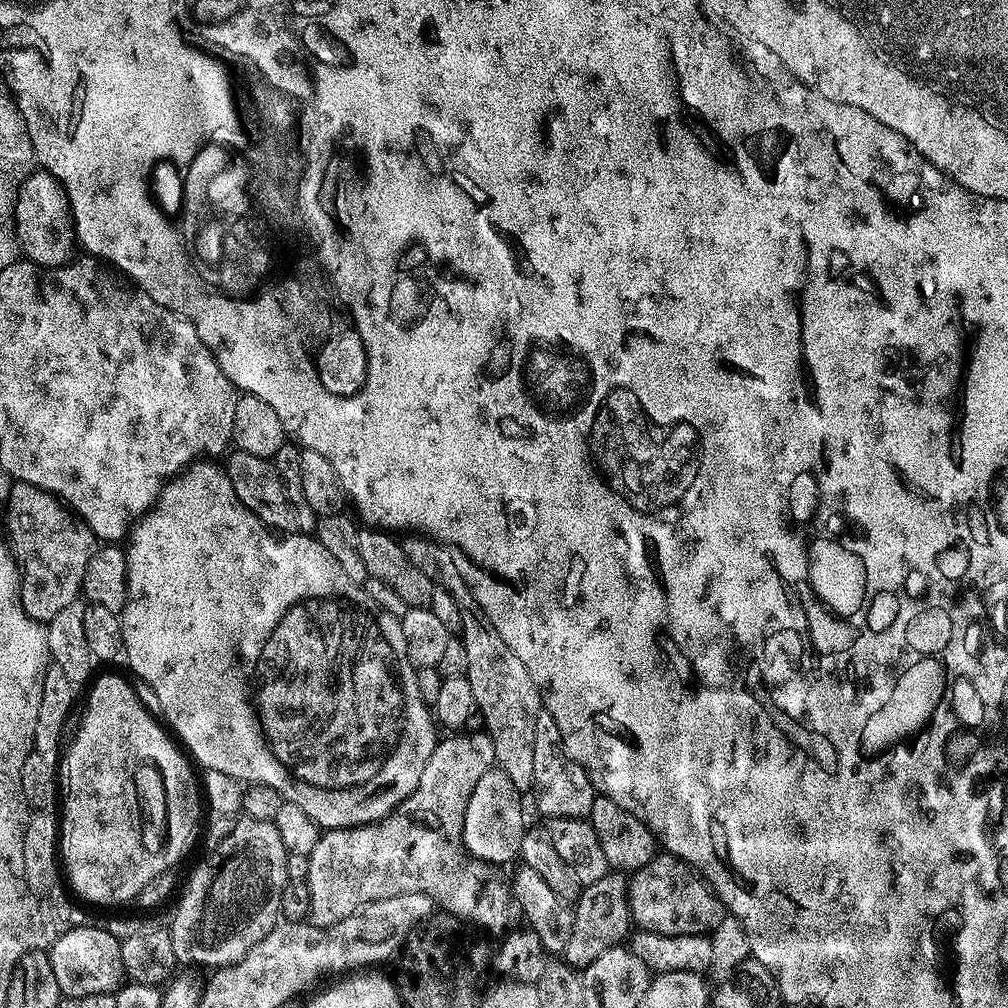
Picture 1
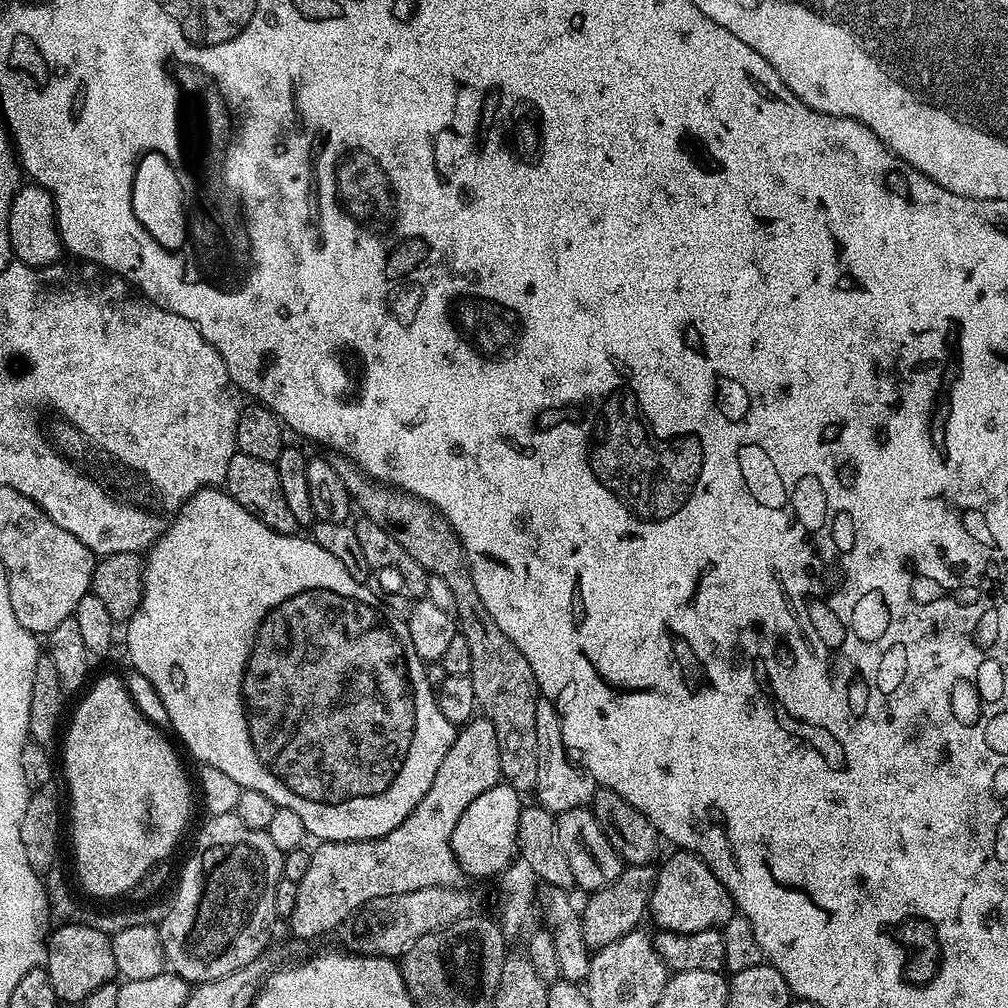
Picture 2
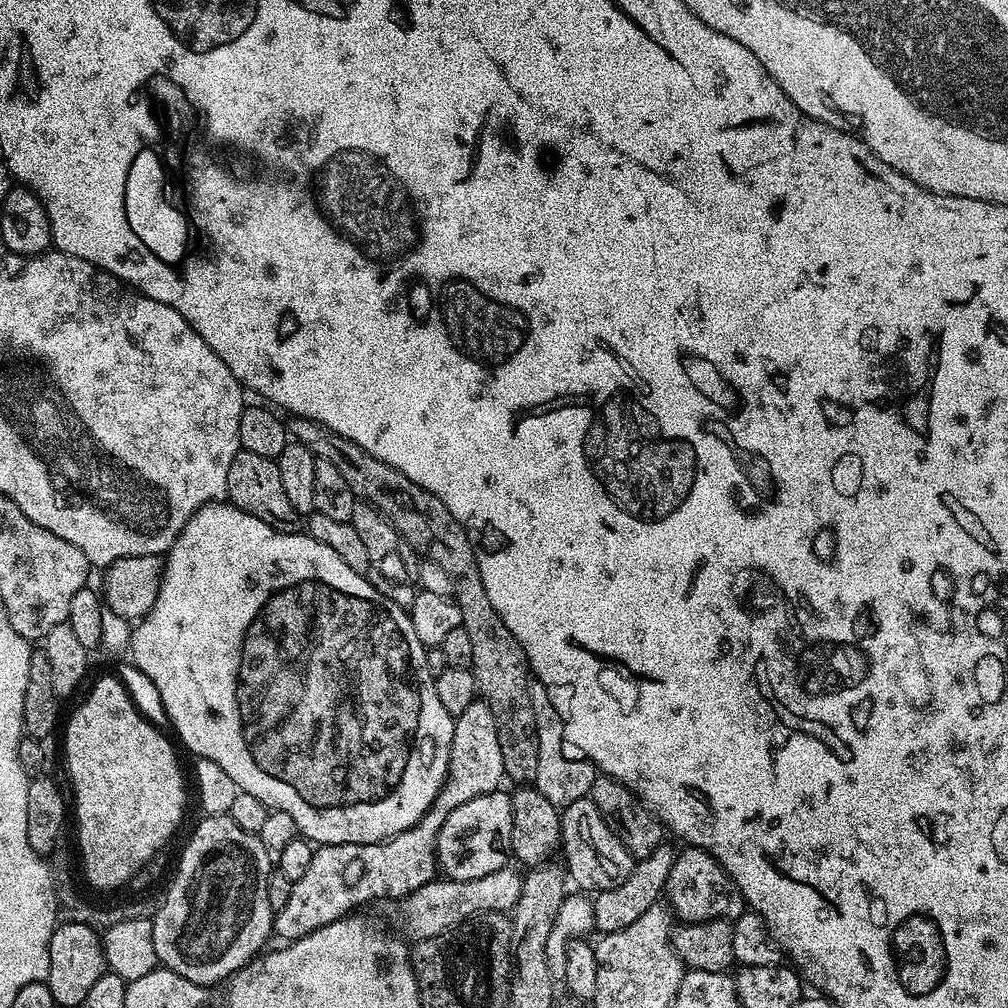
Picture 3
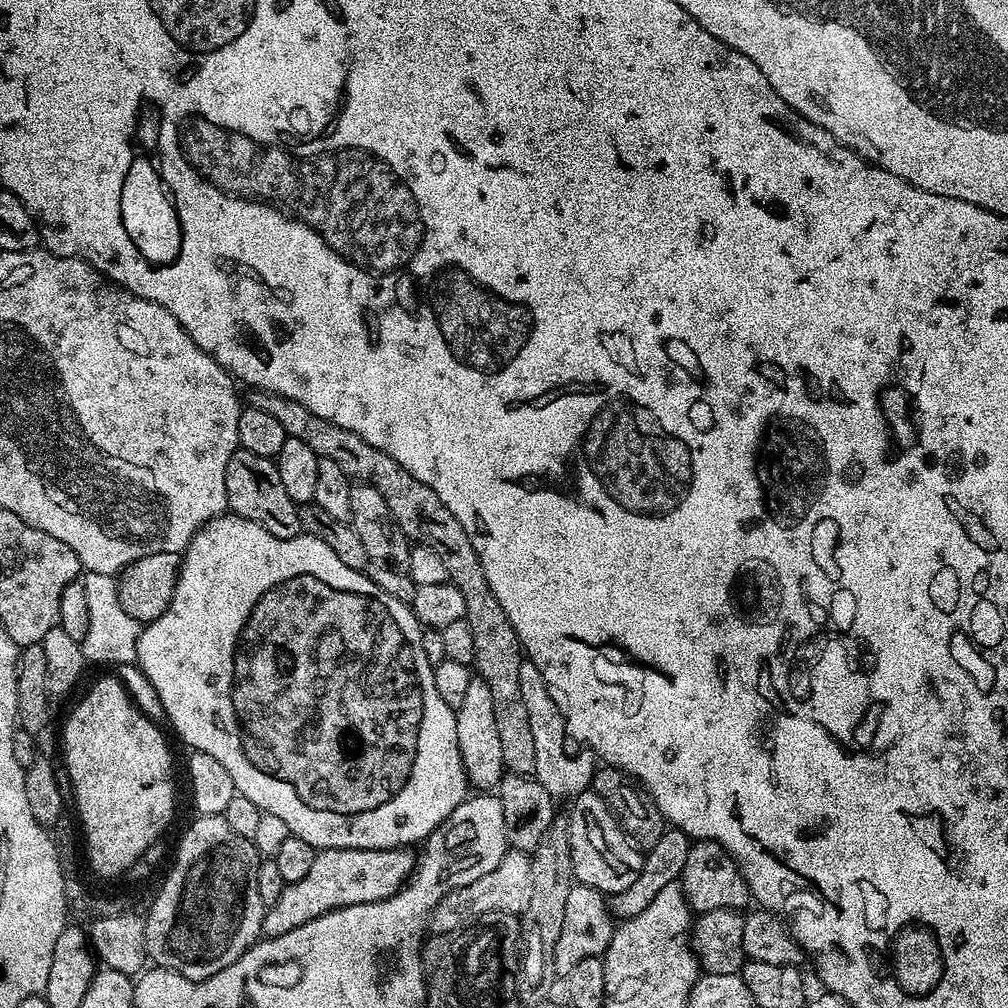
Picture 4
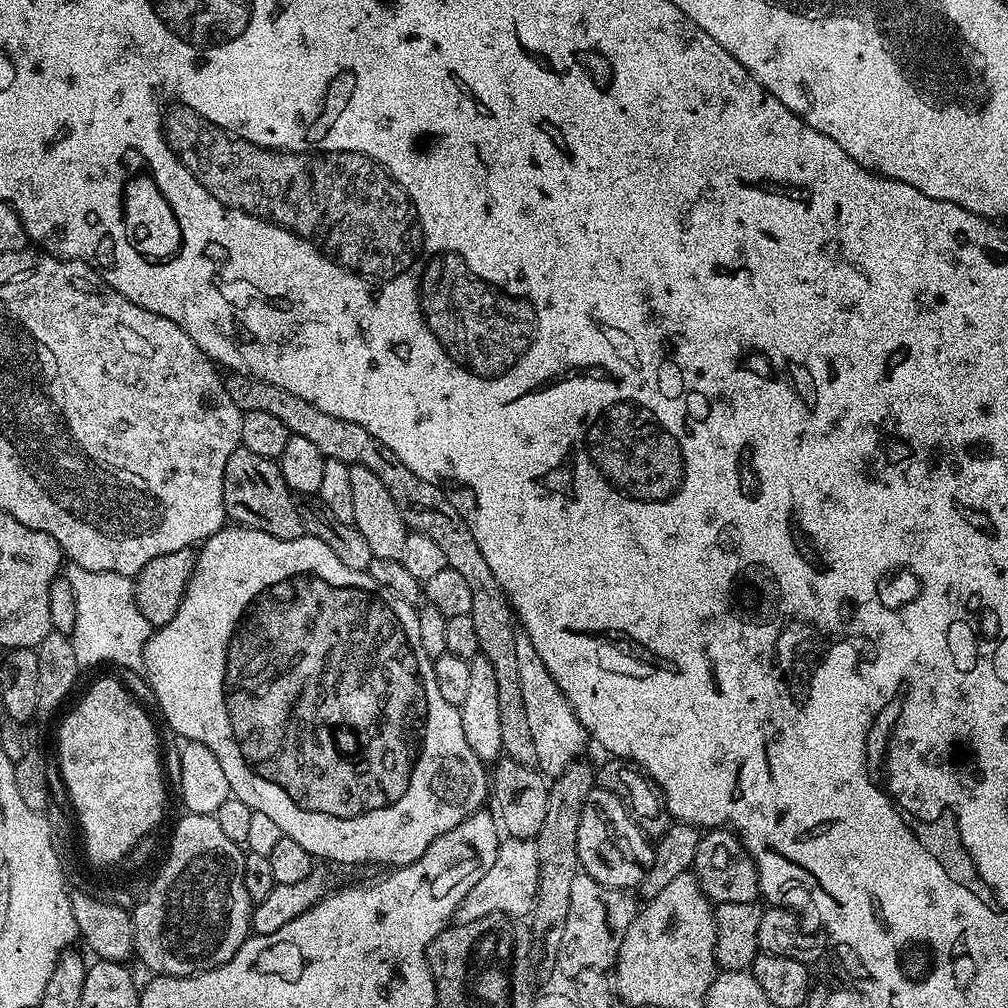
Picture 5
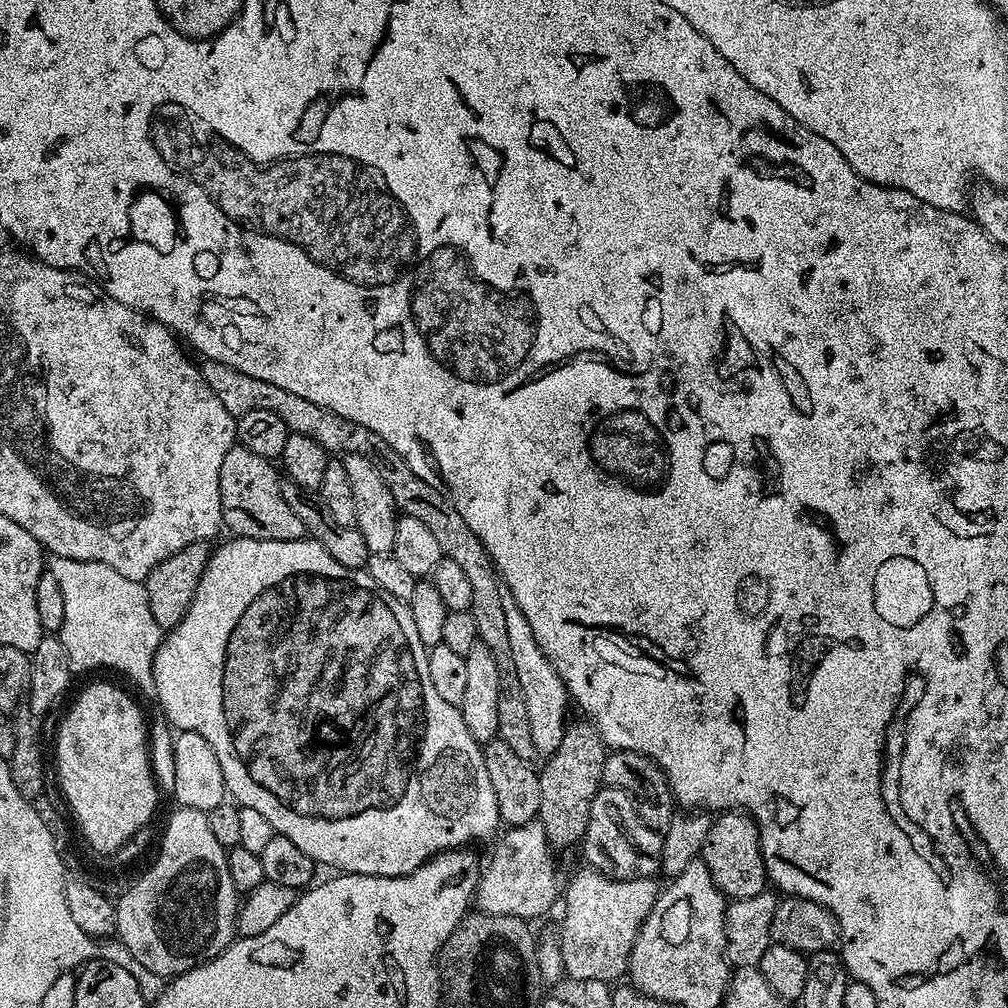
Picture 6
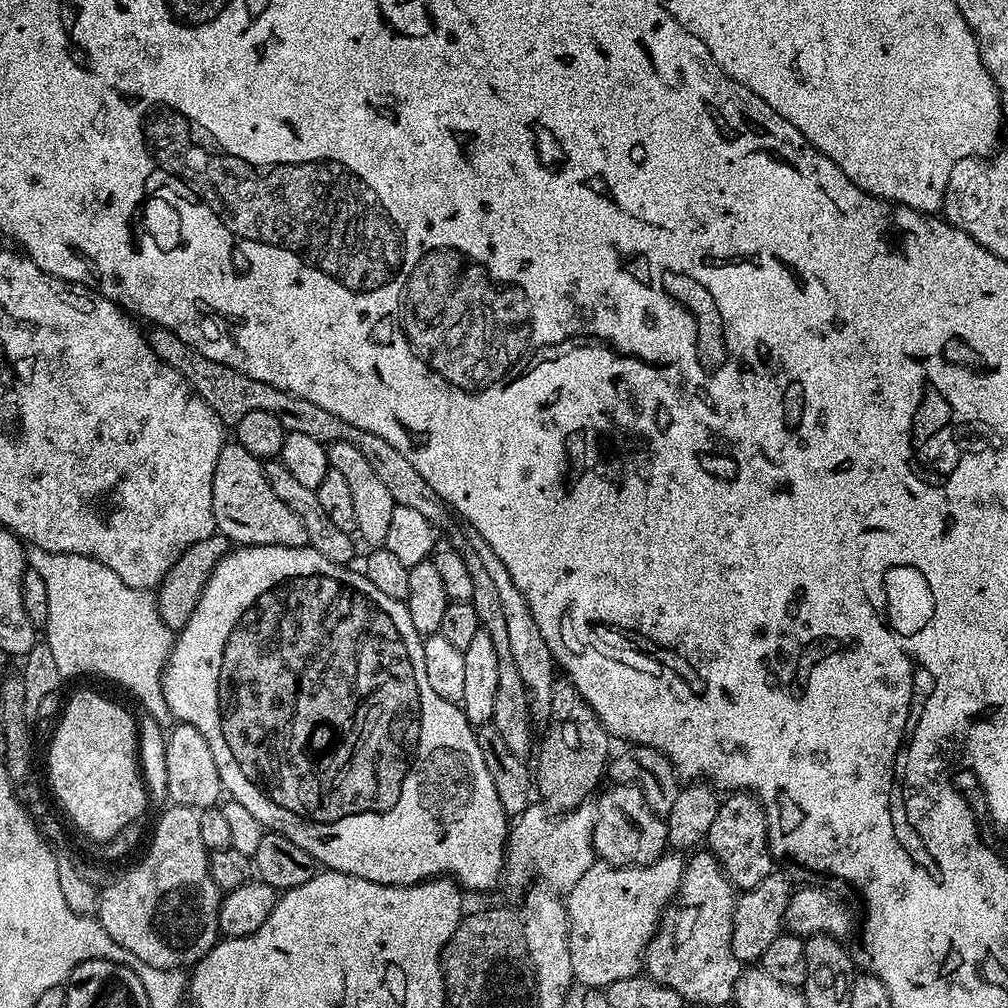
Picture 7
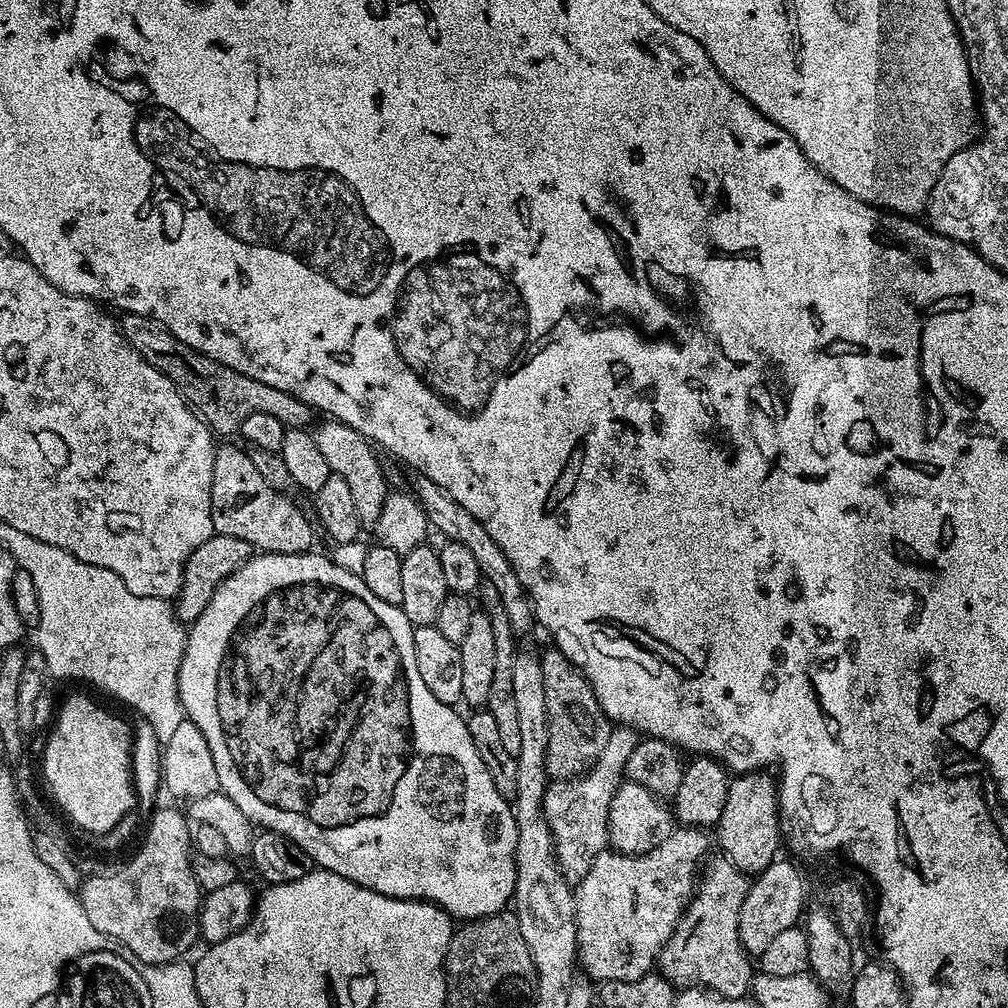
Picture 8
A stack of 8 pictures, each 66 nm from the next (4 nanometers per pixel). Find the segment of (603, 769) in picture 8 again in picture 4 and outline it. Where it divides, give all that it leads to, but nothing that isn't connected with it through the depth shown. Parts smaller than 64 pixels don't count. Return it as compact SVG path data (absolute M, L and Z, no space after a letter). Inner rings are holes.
M510 850L498 862L490 874L482 874L478 882L470 882L470 886L462 886L450 894L441 896L435 904L430 917L430 928L436 934L457 932L468 928L484 919L486 916L497 914L519 914L526 910L530 902L530 866L532 865L529 853Z

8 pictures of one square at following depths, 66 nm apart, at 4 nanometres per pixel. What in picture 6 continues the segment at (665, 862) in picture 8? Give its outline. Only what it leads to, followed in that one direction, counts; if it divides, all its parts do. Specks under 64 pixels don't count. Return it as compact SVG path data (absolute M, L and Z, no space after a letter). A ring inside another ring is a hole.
M583 870L572 876L572 881L567 881L562 892L562 904L564 900L564 921L560 924L558 935L560 949L562 950L562 962L564 963L564 976L567 979L583 982L586 980L606 980L616 982L619 976L623 977L628 970L628 961L631 960L631 947L634 946L636 935L647 915L655 906L658 895L658 884L655 879L643 876L637 880L615 880L601 872Z

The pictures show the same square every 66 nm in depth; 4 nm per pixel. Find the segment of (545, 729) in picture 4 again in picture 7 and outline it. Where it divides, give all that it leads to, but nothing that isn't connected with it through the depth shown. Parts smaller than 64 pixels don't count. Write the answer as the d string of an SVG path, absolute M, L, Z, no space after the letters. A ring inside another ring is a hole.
M473 535L471 539L471 551L476 552L478 558L482 558L482 566L494 582L499 595L500 605L506 618L506 630L510 637L510 654L514 658L514 666L518 666L518 674L522 674L522 682L528 691L531 715L537 721L547 721L550 714L550 698L554 694L554 686L558 679L558 665L550 654L550 646L546 646L546 638L542 638L542 630L538 630L538 622L534 622L534 614L530 614L526 598L522 598L519 584L514 582L514 578L510 578L510 570L506 570L502 558L498 558L498 554L490 550L490 546L480 536Z

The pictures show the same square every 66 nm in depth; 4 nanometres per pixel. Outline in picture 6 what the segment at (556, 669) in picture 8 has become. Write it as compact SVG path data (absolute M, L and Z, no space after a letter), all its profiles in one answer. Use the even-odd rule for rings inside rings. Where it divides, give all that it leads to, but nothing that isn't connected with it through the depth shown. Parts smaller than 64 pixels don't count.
M584 718L579 719L576 721L573 719L565 727L564 737L558 746L558 750L554 750L554 754L543 761L544 768L541 767L539 769L542 802L540 803L538 823L543 826L549 844L556 850L560 850L560 848L572 848L575 844L577 847L577 844L583 841L586 822L590 814L590 802L594 802L594 794L598 794L598 790L604 784L602 766L604 765L606 755L605 742L591 722Z

